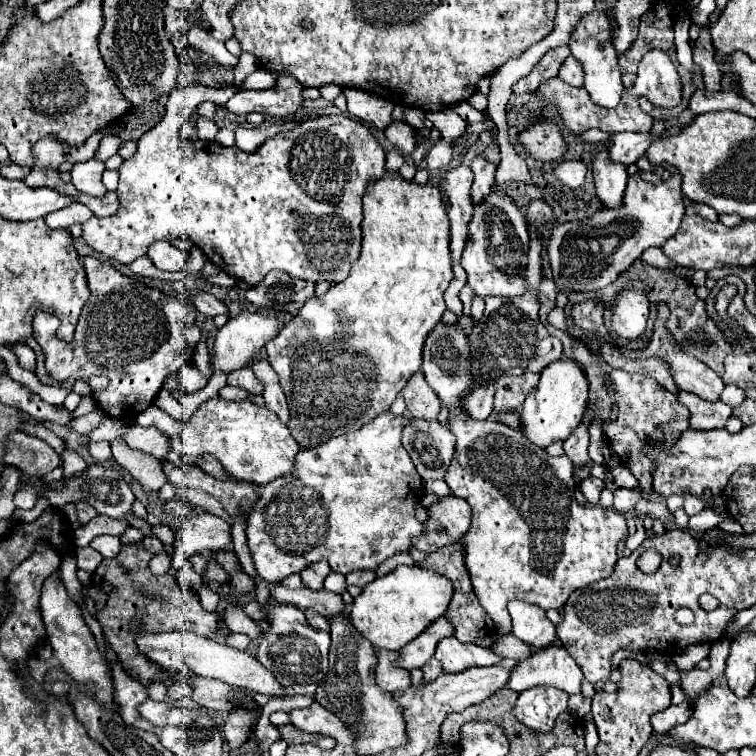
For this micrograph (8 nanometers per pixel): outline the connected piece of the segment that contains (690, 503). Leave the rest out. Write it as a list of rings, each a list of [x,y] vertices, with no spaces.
[[[686,494],[686,496],[684,496],[684,510],[686,510],[688,516],[700,514],[700,512],[704,510],[704,506],[706,506],[706,502],[704,502],[702,498],[692,496],[692,494]]]

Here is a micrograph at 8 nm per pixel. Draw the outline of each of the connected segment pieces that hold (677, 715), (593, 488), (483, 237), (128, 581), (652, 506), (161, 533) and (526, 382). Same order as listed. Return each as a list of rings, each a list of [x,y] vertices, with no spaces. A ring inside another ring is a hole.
[[[682,702],[678,706],[670,706],[658,714],[652,716],[652,728],[658,734],[666,734],[672,726],[686,722],[686,718],[690,718],[690,704]]]
[[[590,476],[590,478],[586,478],[586,480],[580,484],[580,490],[582,490],[586,502],[590,502],[590,504],[598,504],[598,498],[600,498],[600,492],[602,492],[604,486],[606,486],[604,480]]]
[[[500,190],[490,192],[488,200],[482,202],[482,206],[474,206],[474,218],[470,220],[470,238],[462,256],[462,268],[468,274],[468,286],[478,296],[520,296],[526,292],[524,280],[520,278],[524,274],[526,262],[528,262],[528,230],[524,222],[524,214],[516,208],[516,204]]]
[[[144,538],[142,540],[142,548],[136,548],[132,544],[122,546],[122,550],[118,552],[116,558],[104,558],[102,564],[98,566],[98,570],[92,574],[92,582],[98,590],[104,590],[108,594],[108,602],[106,606],[96,614],[98,622],[104,628],[104,636],[106,640],[112,644],[114,652],[118,654],[122,668],[126,672],[130,672],[134,678],[142,680],[142,682],[154,682],[160,678],[170,676],[164,670],[158,670],[158,666],[150,666],[150,662],[146,662],[146,658],[142,658],[142,654],[138,654],[138,646],[134,646],[134,634],[130,632],[130,622],[134,618],[138,618],[140,622],[144,622],[146,630],[154,630],[154,632],[170,632],[170,630],[190,630],[202,636],[210,636],[216,638],[220,634],[220,620],[214,612],[206,612],[200,602],[196,592],[188,592],[182,590],[176,576],[154,576],[148,570],[148,562],[156,552],[162,552],[164,546],[158,538]],[[138,590],[144,590],[148,594],[156,594],[160,596],[160,600],[150,600],[144,598],[142,594],[138,594]]]
[[[648,496],[646,498],[642,498],[638,504],[636,504],[636,514],[640,516],[640,518],[646,518],[646,516],[654,516],[656,520],[660,520],[666,528],[670,528],[672,526],[672,520],[674,520],[674,516],[672,516],[672,512],[662,504],[662,502],[656,502],[656,500],[650,500]]]
[[[154,524],[154,526],[152,526],[152,532],[154,532],[154,536],[158,536],[164,544],[174,544],[174,532],[172,532],[168,526]]]
[[[532,372],[522,376],[500,376],[494,382],[494,412],[516,412],[534,386],[538,386],[538,374]]]

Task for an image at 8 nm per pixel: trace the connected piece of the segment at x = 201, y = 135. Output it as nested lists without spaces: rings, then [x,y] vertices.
[[[198,116],[196,122],[198,138],[205,141],[213,141],[219,128],[213,122],[204,117]]]

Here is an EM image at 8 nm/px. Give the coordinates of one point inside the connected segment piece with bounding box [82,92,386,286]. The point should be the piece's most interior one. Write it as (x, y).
(295, 205)

